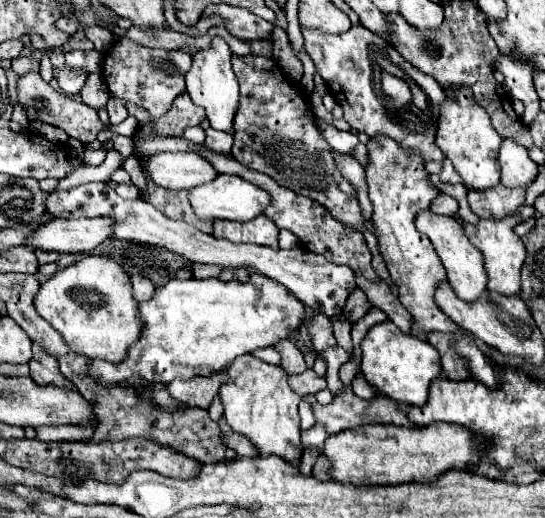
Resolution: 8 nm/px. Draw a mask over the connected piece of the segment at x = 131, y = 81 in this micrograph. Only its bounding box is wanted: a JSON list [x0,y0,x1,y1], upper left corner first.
[102,38,192,118]

